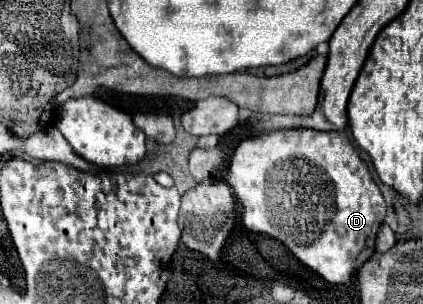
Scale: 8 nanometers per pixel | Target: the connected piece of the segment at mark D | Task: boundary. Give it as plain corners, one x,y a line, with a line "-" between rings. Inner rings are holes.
283,129
245,139
229,161
227,183
242,209
240,221
246,231
281,241
301,263
333,285
349,281
375,251
375,235
387,211
385,199
345,133

